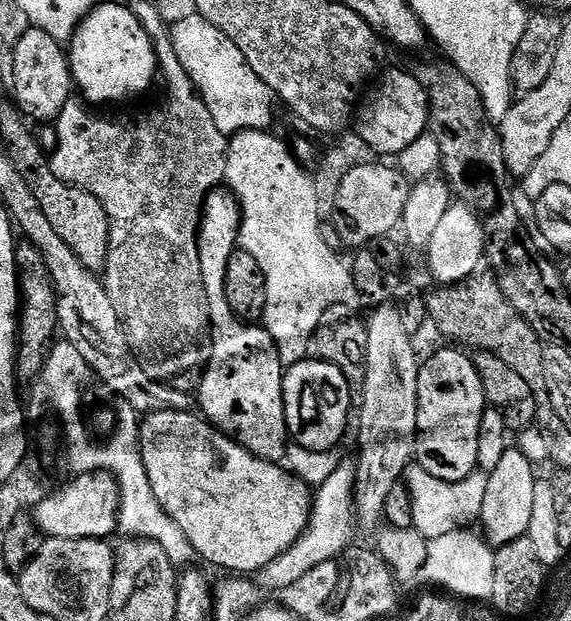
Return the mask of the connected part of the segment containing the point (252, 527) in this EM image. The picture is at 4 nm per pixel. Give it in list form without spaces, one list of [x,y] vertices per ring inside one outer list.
[[[185,409],[156,411],[140,422],[142,463],[152,484],[156,500],[172,520],[188,536],[195,555],[211,562],[234,576],[254,576],[272,560],[279,558],[306,531],[310,523],[311,487],[293,478],[277,462],[265,462],[245,450],[239,442],[214,429],[197,413],[185,414]]]

